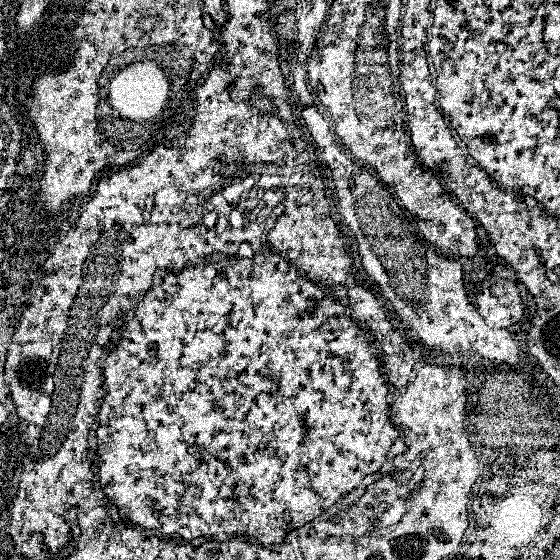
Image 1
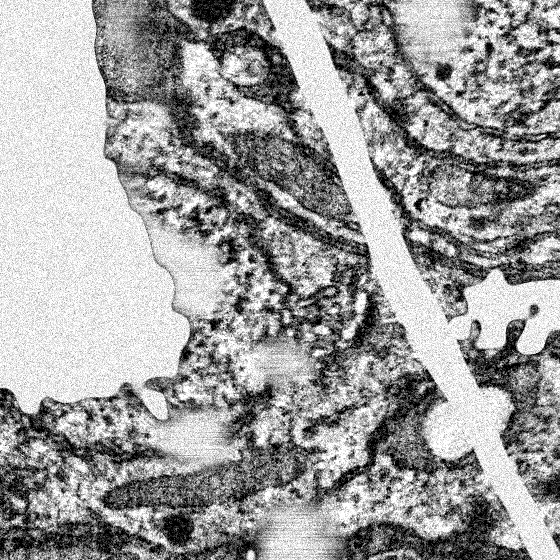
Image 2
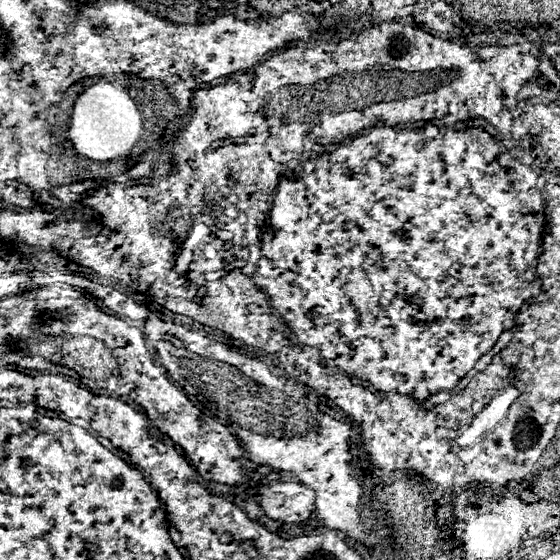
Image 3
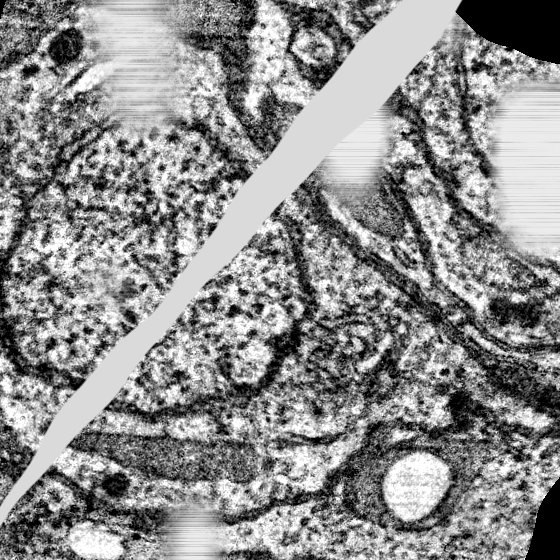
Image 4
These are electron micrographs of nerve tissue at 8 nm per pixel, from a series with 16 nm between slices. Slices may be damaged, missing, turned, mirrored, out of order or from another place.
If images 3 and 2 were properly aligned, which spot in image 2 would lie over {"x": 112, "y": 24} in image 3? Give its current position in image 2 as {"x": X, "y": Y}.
{"x": 442, "y": 518}

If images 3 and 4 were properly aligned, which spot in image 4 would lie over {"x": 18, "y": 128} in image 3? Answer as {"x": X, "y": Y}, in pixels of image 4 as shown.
{"x": 494, "y": 501}

